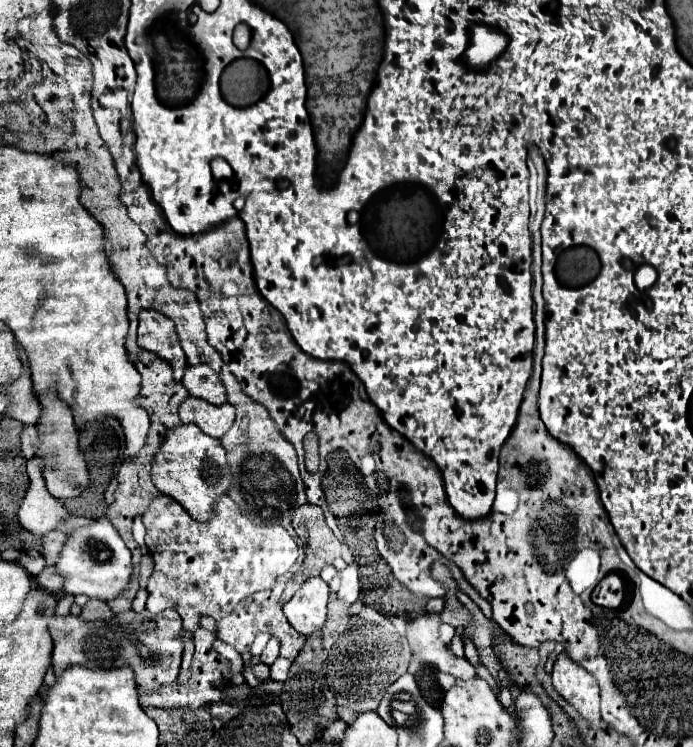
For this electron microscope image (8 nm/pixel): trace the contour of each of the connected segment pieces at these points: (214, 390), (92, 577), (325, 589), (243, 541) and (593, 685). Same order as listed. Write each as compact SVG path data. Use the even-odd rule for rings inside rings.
M187 366L185 376L183 376L183 386L189 390L191 396L207 400L209 404L221 406L227 402L225 386L215 370L209 366Z
M103 516L103 518L97 518L91 526L73 530L69 536L71 536L71 540L65 544L65 548L61 550L61 556L55 564L57 570L61 572L61 576L65 578L63 592L73 594L73 596L85 594L89 598L99 598L105 602L117 598L131 580L131 550L125 546L121 536L113 528L113 524ZM95 542L97 542L99 550L89 548Z
M309 578L297 594L283 606L289 624L303 636L317 632L327 620L329 586L319 578Z
M161 496L153 500L149 510L143 514L143 524L147 528L145 544L155 562L155 570L147 582L147 592L149 592L147 610L159 614L165 608L175 606L175 610L183 618L183 628L189 634L197 630L201 616L211 616L215 620L221 620L223 616L231 614L233 608L253 592L271 588L275 580L285 572L289 572L297 560L297 544L283 526L253 524L229 496L217 502L217 518L205 524L195 522L185 512L185 508L181 508L173 498Z
M567 652L559 654L551 676L555 690L589 722L589 726L599 726L599 686L595 676L571 660Z

